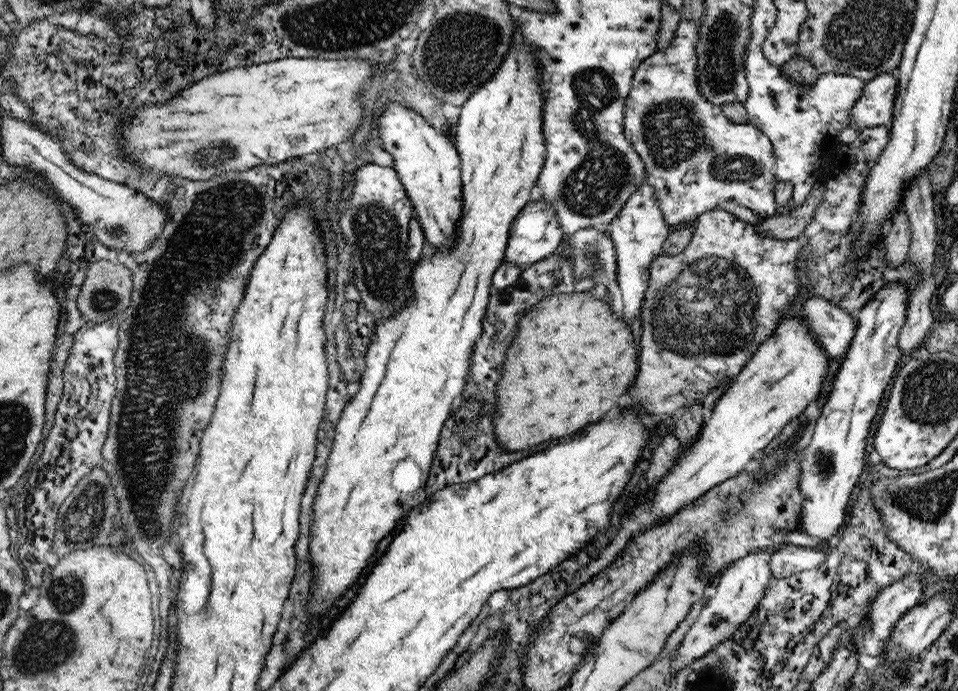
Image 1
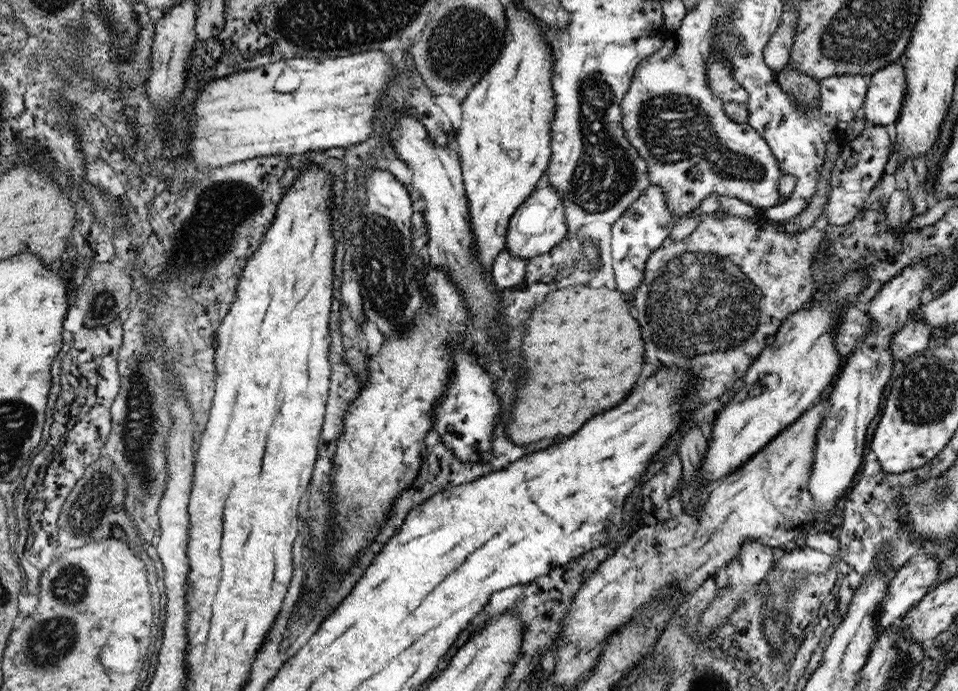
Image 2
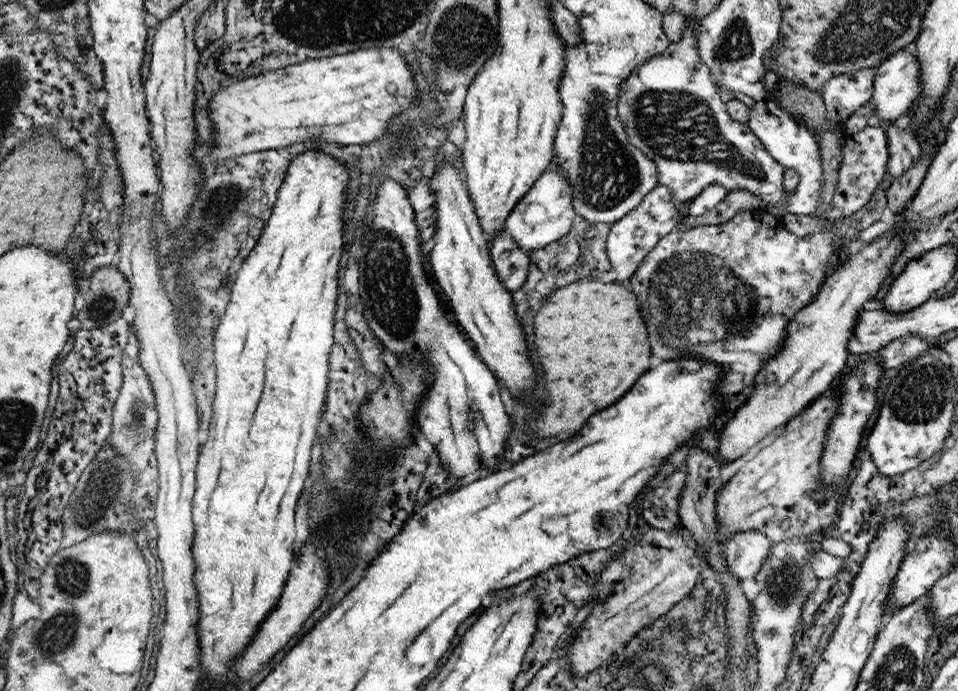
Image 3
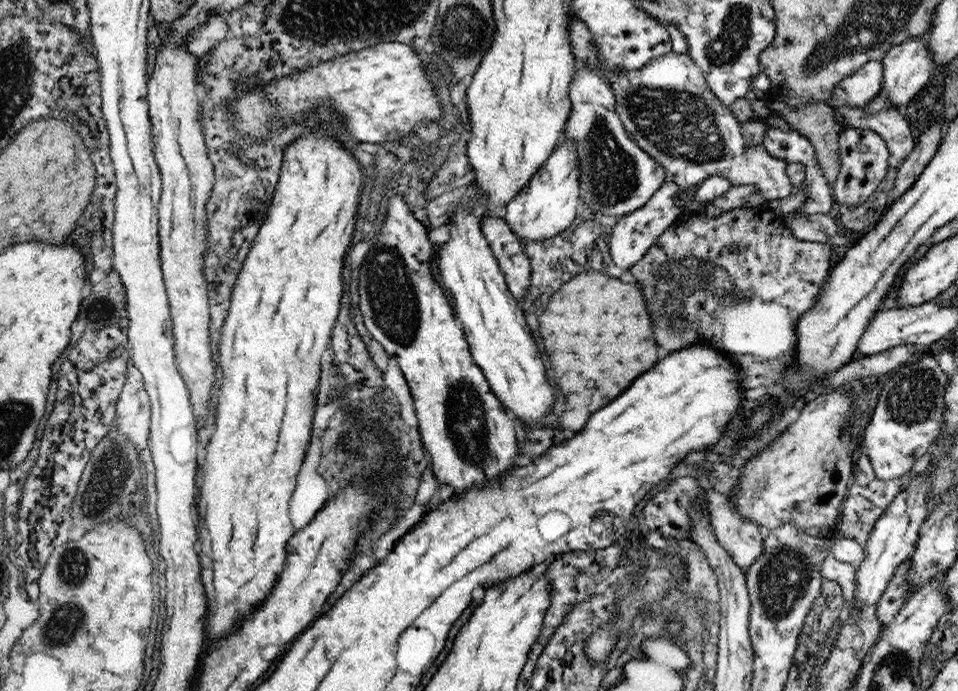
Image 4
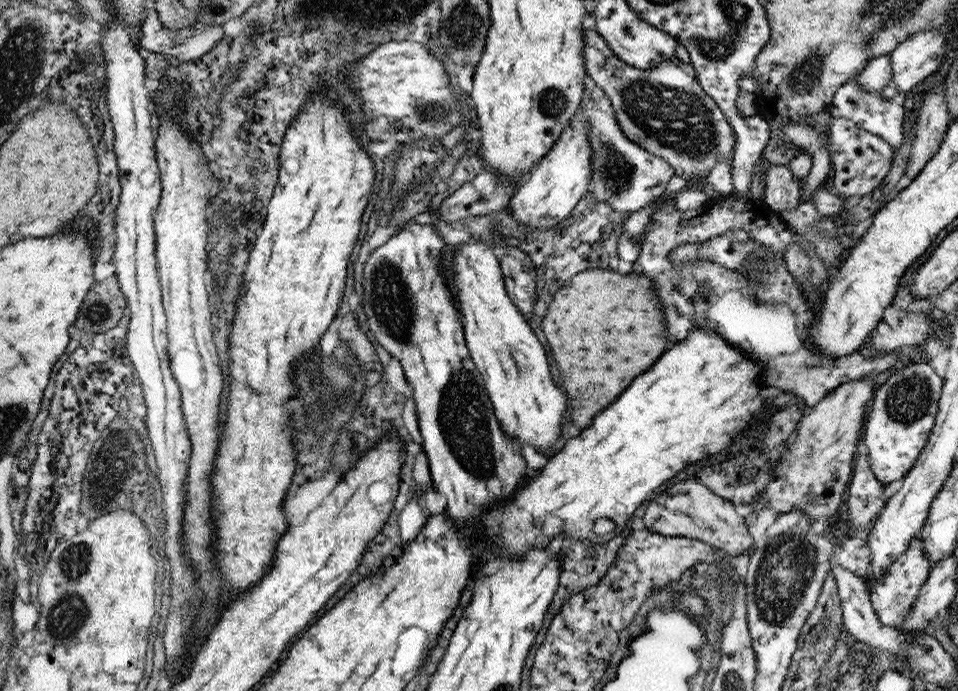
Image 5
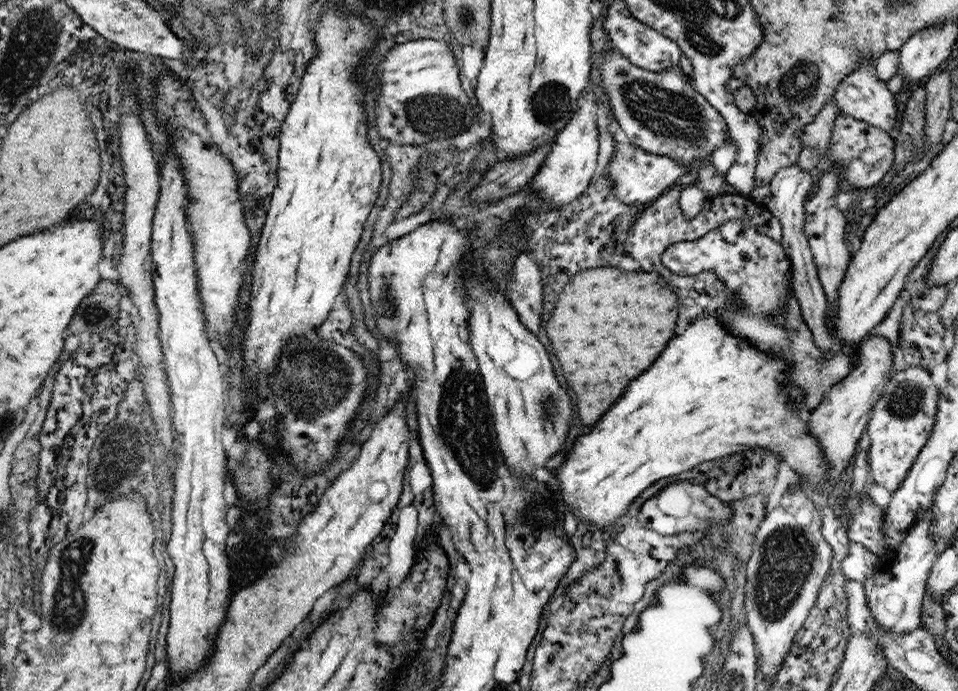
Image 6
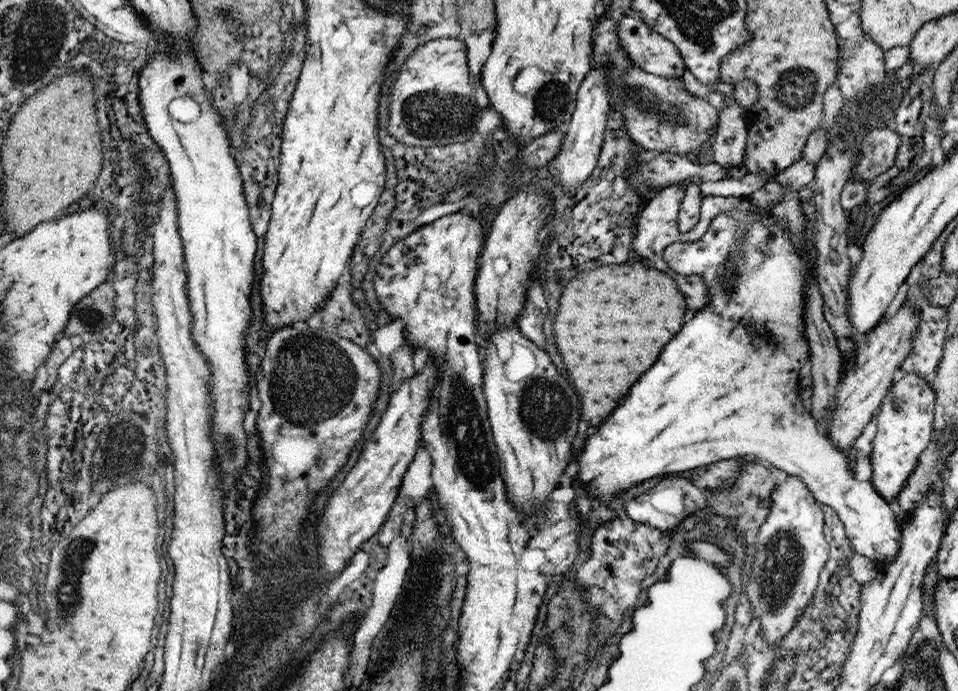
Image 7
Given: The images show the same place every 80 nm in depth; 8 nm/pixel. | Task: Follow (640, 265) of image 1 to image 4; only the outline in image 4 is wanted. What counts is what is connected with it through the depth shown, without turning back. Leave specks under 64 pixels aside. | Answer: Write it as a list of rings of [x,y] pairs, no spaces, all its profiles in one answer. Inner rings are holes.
[[[665,180],[648,203],[620,218],[616,226],[612,228],[612,240],[609,244],[611,258],[616,266],[625,270],[625,274],[628,274],[630,268],[643,258],[654,242],[657,242],[658,236],[664,234],[678,220],[678,217],[684,214],[684,210],[674,204],[674,198],[679,194],[678,188],[679,186],[676,183]]]

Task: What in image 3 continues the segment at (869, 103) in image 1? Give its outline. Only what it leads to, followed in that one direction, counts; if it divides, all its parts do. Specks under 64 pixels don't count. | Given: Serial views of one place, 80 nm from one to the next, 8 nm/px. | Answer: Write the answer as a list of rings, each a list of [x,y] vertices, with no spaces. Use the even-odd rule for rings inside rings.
[[[914,46],[901,48],[883,60],[876,68],[874,75],[874,92],[869,100],[875,108],[874,119],[900,121],[913,107],[913,102],[919,98],[923,89],[921,83],[921,66],[914,52]]]

